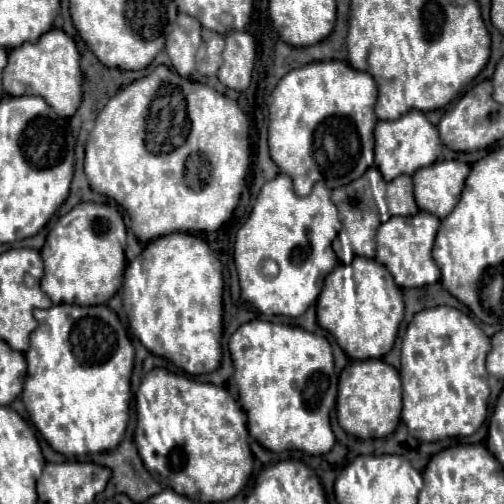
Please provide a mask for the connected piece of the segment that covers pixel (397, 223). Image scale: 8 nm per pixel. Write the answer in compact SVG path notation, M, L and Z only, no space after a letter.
M418 212L414 216L392 216L388 222L380 224L376 234L376 242L378 242L376 260L390 270L394 282L400 288L420 288L420 286L436 284L440 280L440 270L430 254L438 226L440 220L430 212Z

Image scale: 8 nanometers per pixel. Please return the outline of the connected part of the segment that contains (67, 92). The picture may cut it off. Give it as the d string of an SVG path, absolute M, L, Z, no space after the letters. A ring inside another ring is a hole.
M52 28L34 44L24 42L22 46L10 50L8 66L4 70L4 92L10 96L38 94L46 98L46 102L50 102L56 114L62 114L62 118L70 118L82 100L82 70L76 42L64 30Z

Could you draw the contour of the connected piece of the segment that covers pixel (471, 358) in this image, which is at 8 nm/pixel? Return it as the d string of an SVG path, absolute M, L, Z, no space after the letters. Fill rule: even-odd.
M436 306L418 312L406 328L406 338L402 340L402 422L408 426L408 432L422 440L434 442L452 436L470 436L474 434L486 418L488 412L488 372L486 372L486 354L490 350L490 338L476 326L476 322L450 306Z

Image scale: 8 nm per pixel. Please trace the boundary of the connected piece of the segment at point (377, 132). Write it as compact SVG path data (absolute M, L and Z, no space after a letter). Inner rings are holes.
M410 110L392 122L380 120L374 128L374 138L376 138L374 164L378 166L384 180L394 180L400 174L414 174L414 170L418 170L422 166L430 166L442 150L438 128L434 124L430 124L428 118L424 116L424 112L420 112L420 110Z

